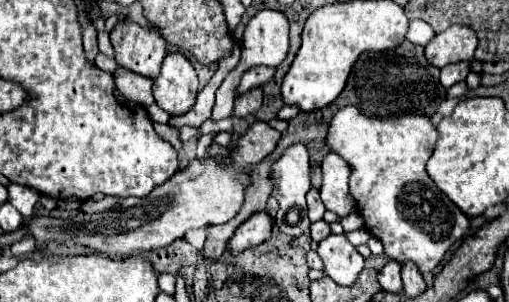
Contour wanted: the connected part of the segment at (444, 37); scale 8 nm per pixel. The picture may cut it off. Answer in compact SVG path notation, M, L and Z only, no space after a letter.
M452 25L426 45L428 63L442 69L448 63L472 61L478 37L470 27Z

